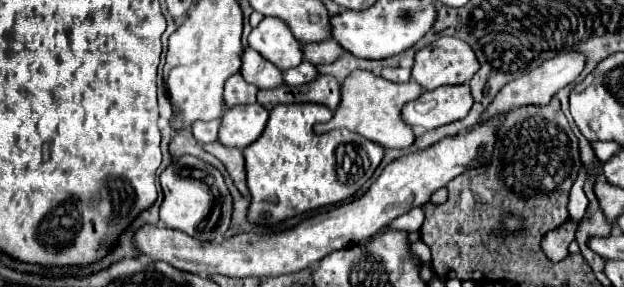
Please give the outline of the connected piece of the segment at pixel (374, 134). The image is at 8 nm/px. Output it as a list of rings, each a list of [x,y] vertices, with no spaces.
[[[353,71],[345,81],[343,81],[343,91],[341,91],[341,103],[333,115],[331,121],[315,125],[315,133],[327,133],[331,129],[351,129],[357,131],[359,135],[379,143],[385,149],[409,149],[415,141],[413,129],[401,119],[401,109],[405,103],[417,99],[423,93],[423,87],[419,83],[409,81],[409,83],[393,83],[383,77],[373,75],[371,71]]]

